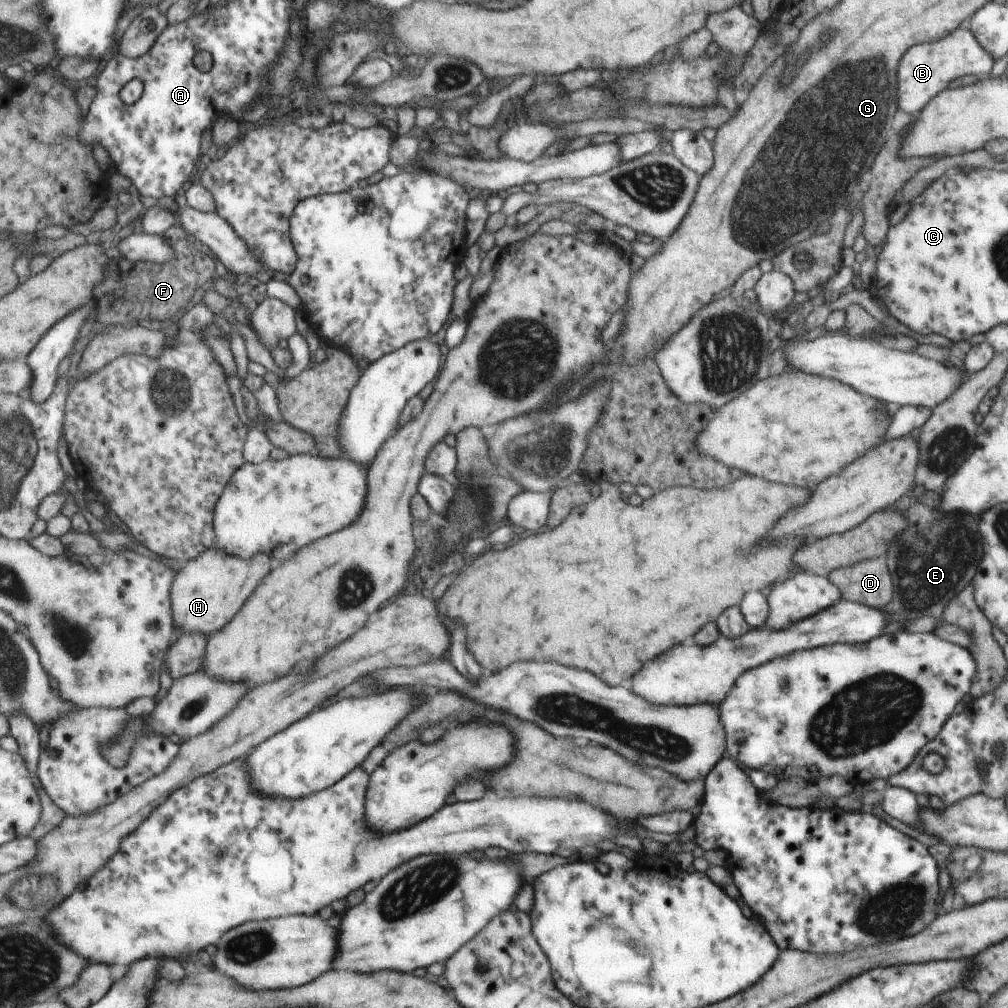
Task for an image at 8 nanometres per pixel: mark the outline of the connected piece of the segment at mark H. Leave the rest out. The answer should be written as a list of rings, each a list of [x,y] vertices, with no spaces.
[[[213,546],[201,556],[183,563],[176,574],[172,586],[172,610],[174,624],[183,628],[184,632],[203,632],[213,634],[215,628],[225,628],[247,604],[265,576],[271,572],[269,556],[261,554],[255,560],[245,560],[239,556],[231,556]]]

